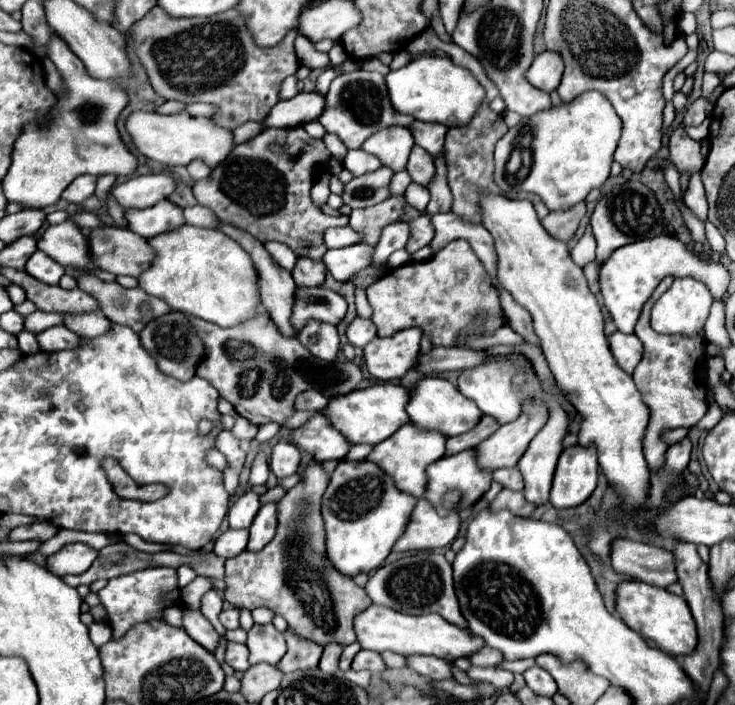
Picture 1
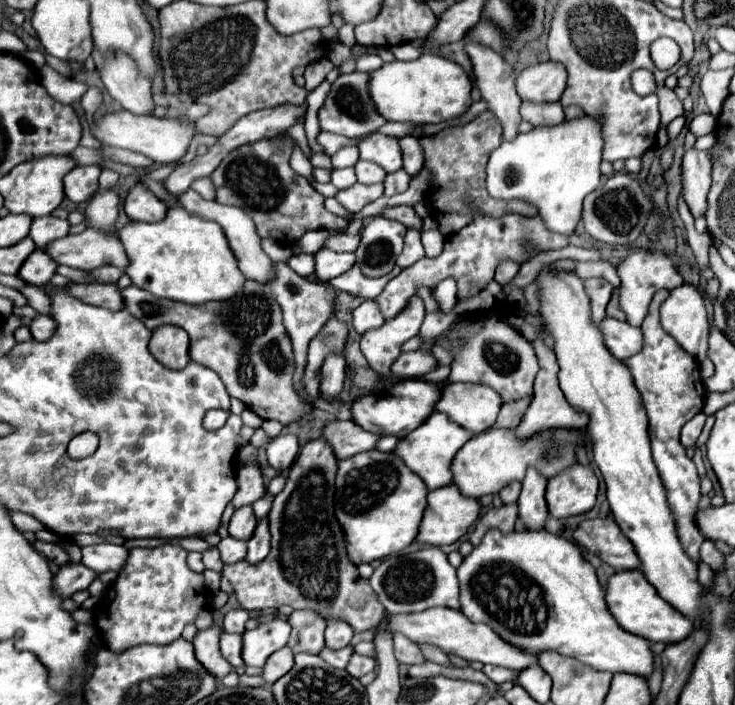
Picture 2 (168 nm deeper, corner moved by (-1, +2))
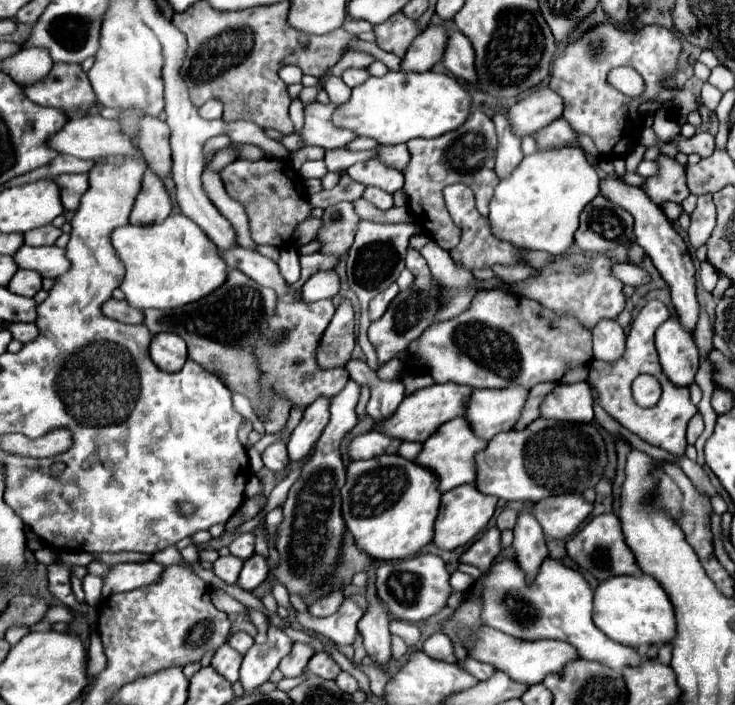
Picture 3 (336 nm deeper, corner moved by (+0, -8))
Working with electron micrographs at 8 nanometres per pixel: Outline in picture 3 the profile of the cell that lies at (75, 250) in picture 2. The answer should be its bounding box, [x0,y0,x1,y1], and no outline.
[14,244,70,278]

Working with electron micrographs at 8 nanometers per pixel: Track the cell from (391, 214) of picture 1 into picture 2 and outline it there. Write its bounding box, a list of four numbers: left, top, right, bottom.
[325,234,361,252]

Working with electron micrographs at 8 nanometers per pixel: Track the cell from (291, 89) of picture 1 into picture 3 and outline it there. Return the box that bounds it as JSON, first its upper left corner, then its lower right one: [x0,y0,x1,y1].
[278,66,302,84]

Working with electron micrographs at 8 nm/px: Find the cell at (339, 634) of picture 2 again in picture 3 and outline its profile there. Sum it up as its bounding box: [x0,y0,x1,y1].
[296,598,364,646]

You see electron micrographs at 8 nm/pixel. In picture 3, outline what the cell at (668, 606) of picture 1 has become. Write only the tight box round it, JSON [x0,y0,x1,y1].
[594,576,676,648]

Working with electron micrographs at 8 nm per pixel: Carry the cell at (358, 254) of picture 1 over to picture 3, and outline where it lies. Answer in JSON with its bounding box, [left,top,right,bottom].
[300,270,340,302]

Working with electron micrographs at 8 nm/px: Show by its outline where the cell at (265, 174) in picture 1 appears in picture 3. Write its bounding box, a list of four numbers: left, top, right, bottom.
[220,158,310,248]

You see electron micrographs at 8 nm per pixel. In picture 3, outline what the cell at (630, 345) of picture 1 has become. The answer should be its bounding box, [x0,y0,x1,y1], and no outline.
[592,318,626,362]

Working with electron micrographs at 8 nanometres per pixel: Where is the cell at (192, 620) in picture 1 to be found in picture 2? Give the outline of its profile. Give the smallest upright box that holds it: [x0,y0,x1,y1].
[193,624,231,680]

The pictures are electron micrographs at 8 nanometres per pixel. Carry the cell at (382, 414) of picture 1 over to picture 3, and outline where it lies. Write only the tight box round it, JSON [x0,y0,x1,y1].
[392,382,472,442]

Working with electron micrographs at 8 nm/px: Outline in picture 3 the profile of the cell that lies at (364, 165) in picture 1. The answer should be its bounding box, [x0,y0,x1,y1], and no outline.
[364,186,394,210]

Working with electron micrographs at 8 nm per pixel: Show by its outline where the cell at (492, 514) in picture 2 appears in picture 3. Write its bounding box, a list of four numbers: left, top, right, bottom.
[460,528,500,572]

